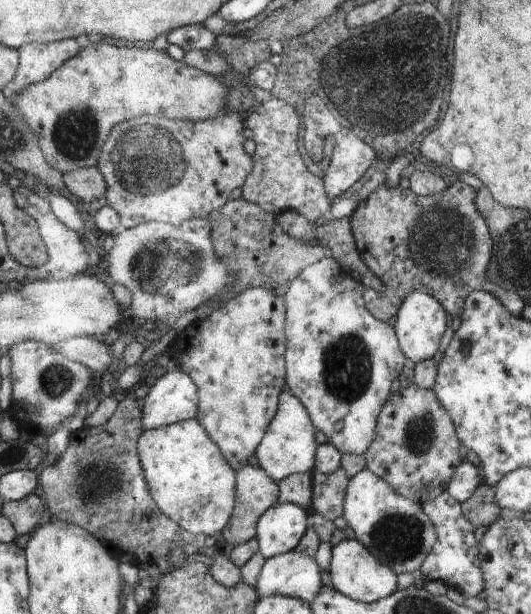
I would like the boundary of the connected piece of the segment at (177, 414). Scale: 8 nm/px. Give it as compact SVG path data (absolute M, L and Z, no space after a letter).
M180 369L149 381L150 389L144 399L144 427L154 430L195 418L199 413L199 390L195 380Z

